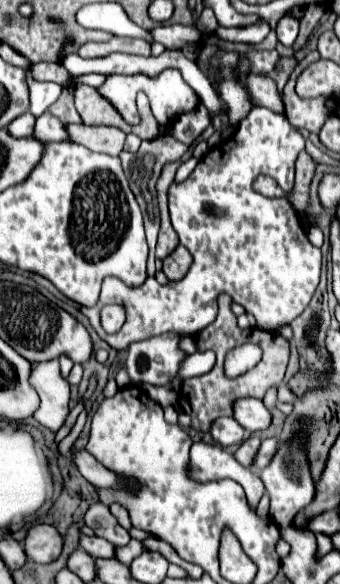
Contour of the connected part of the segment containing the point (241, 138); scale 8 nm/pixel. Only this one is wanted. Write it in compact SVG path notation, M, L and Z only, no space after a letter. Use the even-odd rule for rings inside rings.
M252 108L252 112L244 118L244 122L238 124L232 136L208 150L186 182L170 186L168 202L172 226L180 238L180 244L186 246L194 258L188 274L182 280L168 284L158 284L156 278L148 276L148 280L138 288L130 288L118 278L106 278L102 282L98 304L94 308L80 308L80 312L88 316L98 336L118 352L126 350L132 342L164 332L196 336L196 332L204 330L216 320L220 294L228 294L232 302L244 306L244 310L256 318L256 326L264 330L278 330L280 326L290 324L296 316L300 316L320 282L322 252L310 244L302 220L288 198L264 198L252 190L254 178L258 174L266 174L272 176L286 194L290 194L294 188L294 162L300 150L304 150L304 138L296 128L290 126L284 114L276 114L268 108ZM106 304L120 304L126 310L126 322L116 334L106 334L100 326L98 314Z

